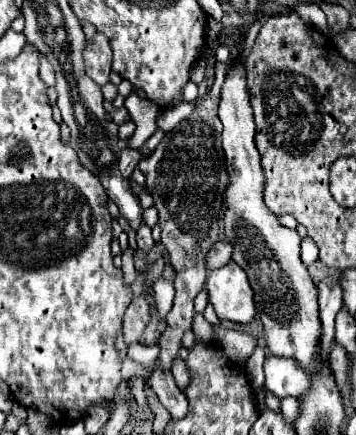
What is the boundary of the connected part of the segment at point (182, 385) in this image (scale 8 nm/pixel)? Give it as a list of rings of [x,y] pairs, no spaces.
[[[177,358],[172,367],[172,374],[175,378],[175,382],[178,385],[178,387],[183,391],[185,388],[187,388],[186,385],[189,384],[191,381],[189,370],[185,364],[185,361],[181,358]]]

